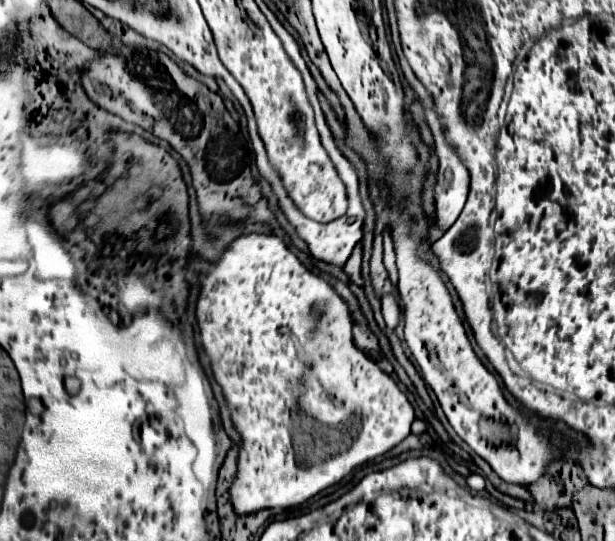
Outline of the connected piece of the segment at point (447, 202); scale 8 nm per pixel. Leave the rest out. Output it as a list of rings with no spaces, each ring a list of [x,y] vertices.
[[[431,106],[433,114],[429,118],[429,130],[433,134],[433,154],[439,158],[437,170],[437,184],[435,184],[435,228],[447,230],[461,214],[465,200],[467,200],[467,186],[469,186],[469,172],[461,164],[461,158],[449,148],[443,136],[443,128],[437,120],[435,108]]]

